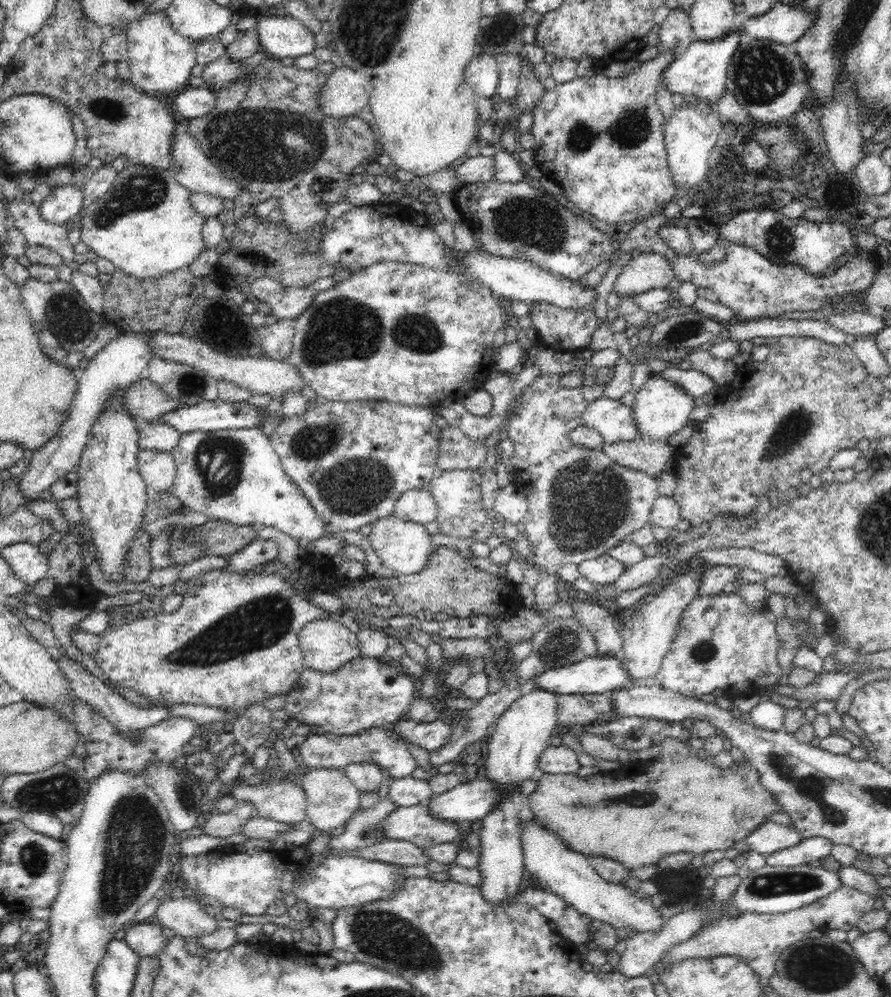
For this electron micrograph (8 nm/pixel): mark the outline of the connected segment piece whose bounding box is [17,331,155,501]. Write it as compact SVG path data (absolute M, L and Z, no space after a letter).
M154 331L140 332L136 336L120 332L116 339L89 359L85 370L78 372L78 388L73 396L74 402L70 404L70 414L60 425L58 432L33 453L26 470L20 475L17 485L23 496L27 496L30 501L39 499L40 493L49 490L58 478L76 470L90 438L92 424L106 409L110 396L118 388L128 388L146 374L144 368L155 357L150 347L150 334L154 334Z

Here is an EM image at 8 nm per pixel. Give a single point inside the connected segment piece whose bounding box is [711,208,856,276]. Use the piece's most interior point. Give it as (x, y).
(814, 246)

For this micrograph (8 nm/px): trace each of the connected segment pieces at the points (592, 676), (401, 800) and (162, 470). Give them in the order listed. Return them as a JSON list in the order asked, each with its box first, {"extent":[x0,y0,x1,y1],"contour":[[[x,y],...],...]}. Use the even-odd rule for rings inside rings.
[{"extent":[531,657,636,695],"contour":[[[587,657],[585,660],[561,668],[550,668],[534,678],[531,687],[554,694],[589,695],[610,693],[636,683],[622,665],[622,657]]]},{"extent":[387,776,432,807],"contour":[[[412,776],[393,779],[389,787],[387,798],[398,807],[426,805],[432,798],[432,790],[428,781]]]},{"extent":[137,450,177,491],"contour":[[[139,450],[137,467],[147,487],[155,491],[169,491],[174,484],[177,468],[174,455],[152,450]]]}]

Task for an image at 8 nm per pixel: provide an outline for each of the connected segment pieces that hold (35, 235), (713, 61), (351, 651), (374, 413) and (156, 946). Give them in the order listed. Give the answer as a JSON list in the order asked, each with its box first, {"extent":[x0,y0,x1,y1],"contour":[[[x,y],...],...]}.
[{"extent":[8,199,74,262],"contour":[[[29,199],[8,202],[8,215],[14,218],[15,226],[22,231],[30,245],[51,248],[64,262],[74,260],[74,246],[68,241],[70,226],[48,222],[40,214],[40,207],[35,206]]]},{"extent":[661,28,741,107],"contour":[[[740,28],[732,30],[722,40],[702,42],[693,40],[676,58],[661,72],[661,83],[670,90],[671,94],[682,94],[685,98],[703,98],[713,107],[718,104],[725,90],[726,71],[731,56],[738,48],[741,36]]]},{"extent":[298,619,361,673],"contour":[[[330,619],[314,620],[298,634],[305,668],[322,673],[337,672],[344,664],[361,656],[357,634]]]},{"extent":[269,397,440,531],"contour":[[[321,397],[314,401],[309,400],[308,409],[300,416],[284,417],[280,424],[273,430],[269,436],[270,442],[276,453],[280,457],[283,471],[292,479],[302,494],[310,501],[318,516],[330,524],[334,530],[356,530],[358,531],[364,524],[373,523],[382,517],[392,515],[395,508],[395,502],[398,497],[407,490],[426,489],[429,482],[437,474],[436,463],[439,455],[440,430],[435,426],[433,418],[435,412],[428,407],[412,407],[399,403],[390,403],[384,400],[356,400],[351,402],[330,401]]]},{"extent":[123,922,167,957],"contour":[[[132,922],[127,926],[123,939],[138,956],[154,957],[162,950],[167,938],[163,927],[158,924]]]}]

